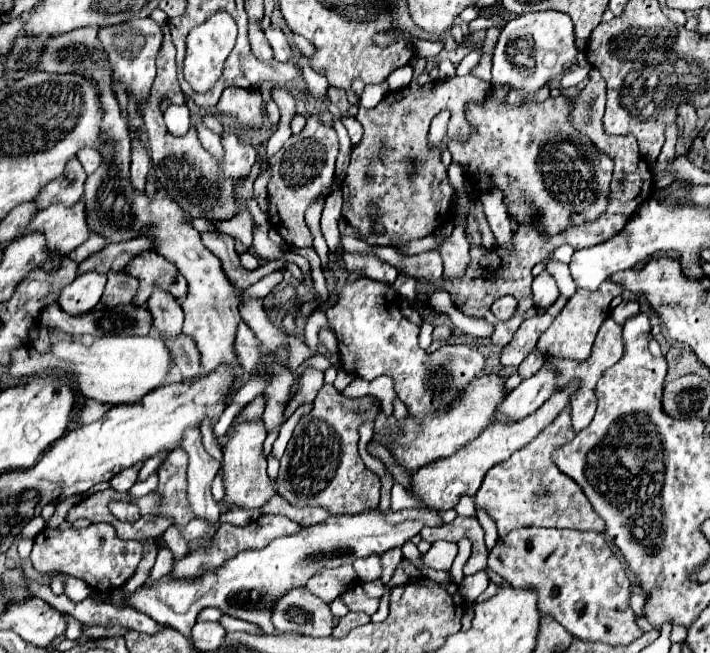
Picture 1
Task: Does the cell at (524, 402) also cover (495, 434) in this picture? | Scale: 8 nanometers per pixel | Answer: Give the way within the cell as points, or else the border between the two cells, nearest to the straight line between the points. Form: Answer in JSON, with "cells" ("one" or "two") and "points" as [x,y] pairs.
{"cells":"two","points":[[492,422],[505,423],[521,421],[522,419],[525,419],[528,415],[534,413],[534,411],[537,411],[553,395],[553,392],[555,391]]}

